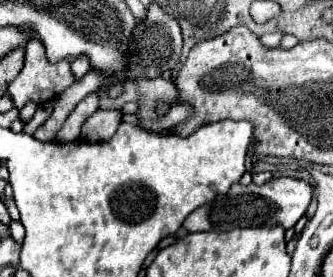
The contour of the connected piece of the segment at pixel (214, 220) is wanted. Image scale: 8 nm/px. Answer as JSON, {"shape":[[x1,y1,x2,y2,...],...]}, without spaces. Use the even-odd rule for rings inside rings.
{"shape":[[279,177,279,179,271,179,267,181,265,185,247,185,243,187,241,183,235,183,231,185,229,193,223,195,223,197,215,197,215,201,211,201,211,205,205,205,203,209,197,209,191,217,187,217,187,225,183,225,187,231,231,231,235,227,261,227,261,225,271,225,275,227,275,223,271,221,277,221,277,225,281,225,283,229,291,229,307,211,309,203,311,203,311,197,313,197,313,185,305,179,295,179,295,177]]}

